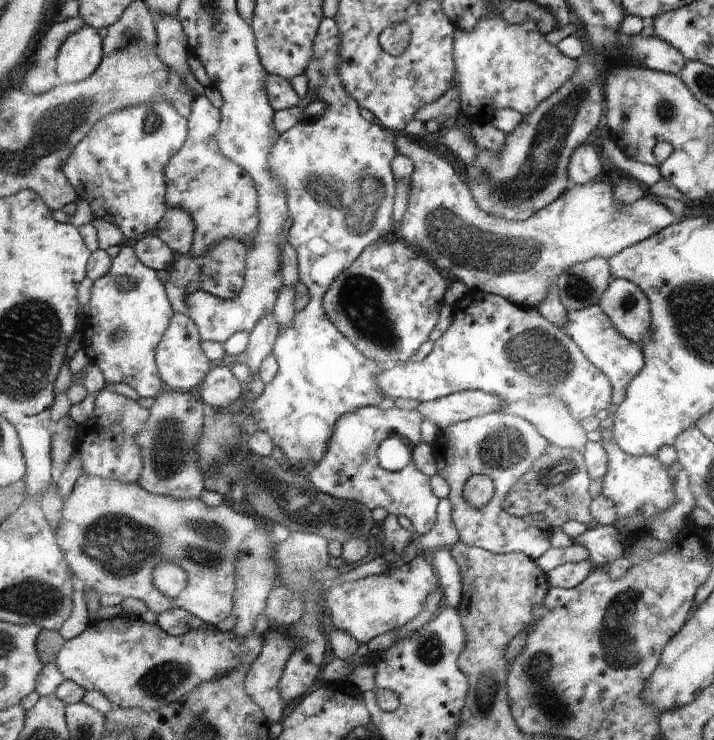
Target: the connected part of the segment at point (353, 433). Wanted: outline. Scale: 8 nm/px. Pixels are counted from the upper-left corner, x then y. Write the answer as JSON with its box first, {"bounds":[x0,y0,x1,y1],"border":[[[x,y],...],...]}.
{"bounds":[307,406,440,534],"border":[[[367,406],[357,408],[351,413],[343,414],[335,422],[334,430],[328,441],[323,459],[307,474],[307,478],[318,491],[332,498],[356,503],[369,511],[374,510],[374,508],[384,508],[386,512],[394,514],[394,516],[402,515],[408,517],[417,534],[431,530],[437,521],[437,506],[440,500],[432,492],[430,477],[420,472],[412,461],[402,468],[402,470],[390,472],[390,470],[382,468],[380,460],[378,460],[380,443],[392,435],[408,438],[411,446],[422,442],[420,425],[423,419],[423,416],[417,409],[401,409],[396,406],[389,409]]]}

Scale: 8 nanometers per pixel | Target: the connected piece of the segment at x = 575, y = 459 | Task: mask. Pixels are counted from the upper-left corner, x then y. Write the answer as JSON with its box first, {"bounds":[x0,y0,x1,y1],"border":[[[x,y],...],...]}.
{"bounds":[503,444,595,527],"border":[[[549,444],[548,450],[536,460],[534,466],[506,493],[503,509],[515,517],[524,514],[537,514],[548,521],[548,526],[561,527],[565,522],[576,519],[586,526],[595,526],[589,506],[591,478],[588,476],[588,464],[577,450],[565,449]]]}

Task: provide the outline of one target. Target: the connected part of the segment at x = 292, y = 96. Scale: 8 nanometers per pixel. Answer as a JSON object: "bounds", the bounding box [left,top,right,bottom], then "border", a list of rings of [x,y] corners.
{"bounds":[261,75,300,112],"border":[[[264,75],[261,91],[274,112],[292,109],[300,102],[300,98],[294,92],[290,81],[278,75]]]}

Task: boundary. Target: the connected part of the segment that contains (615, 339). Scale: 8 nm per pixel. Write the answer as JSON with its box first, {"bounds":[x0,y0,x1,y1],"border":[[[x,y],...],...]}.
{"bounds":[566,305,644,406],"border":[[[598,305],[579,311],[567,311],[567,317],[566,334],[574,339],[584,356],[608,377],[612,387],[611,402],[618,406],[625,399],[626,389],[632,379],[644,368],[642,345],[622,336]]]}

